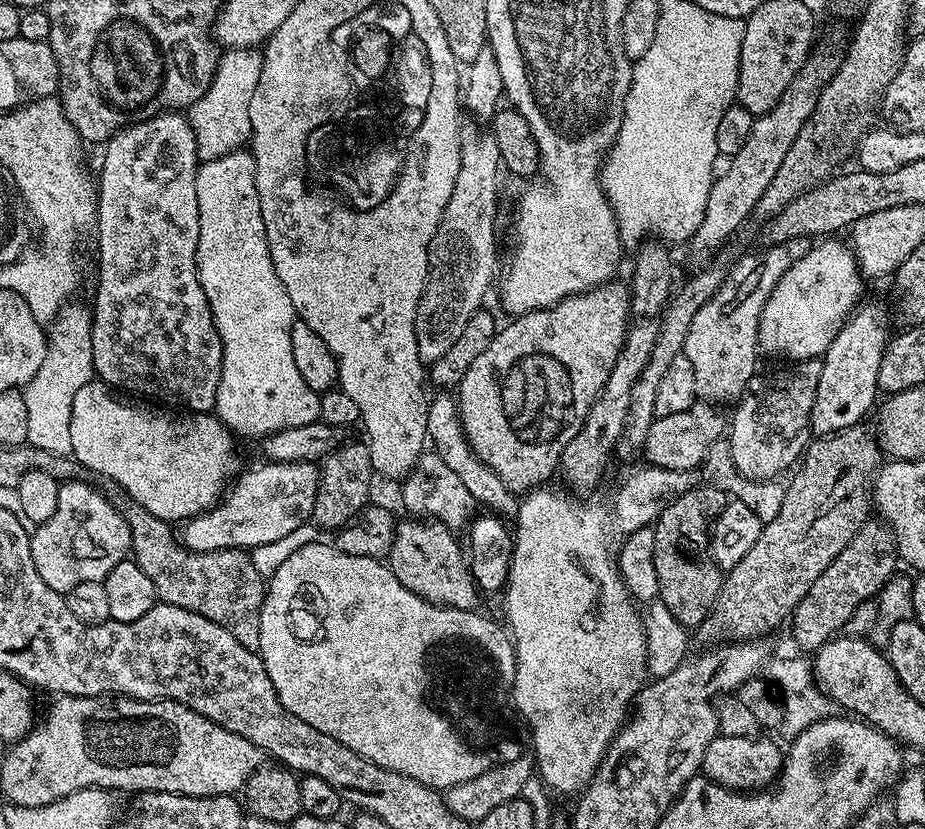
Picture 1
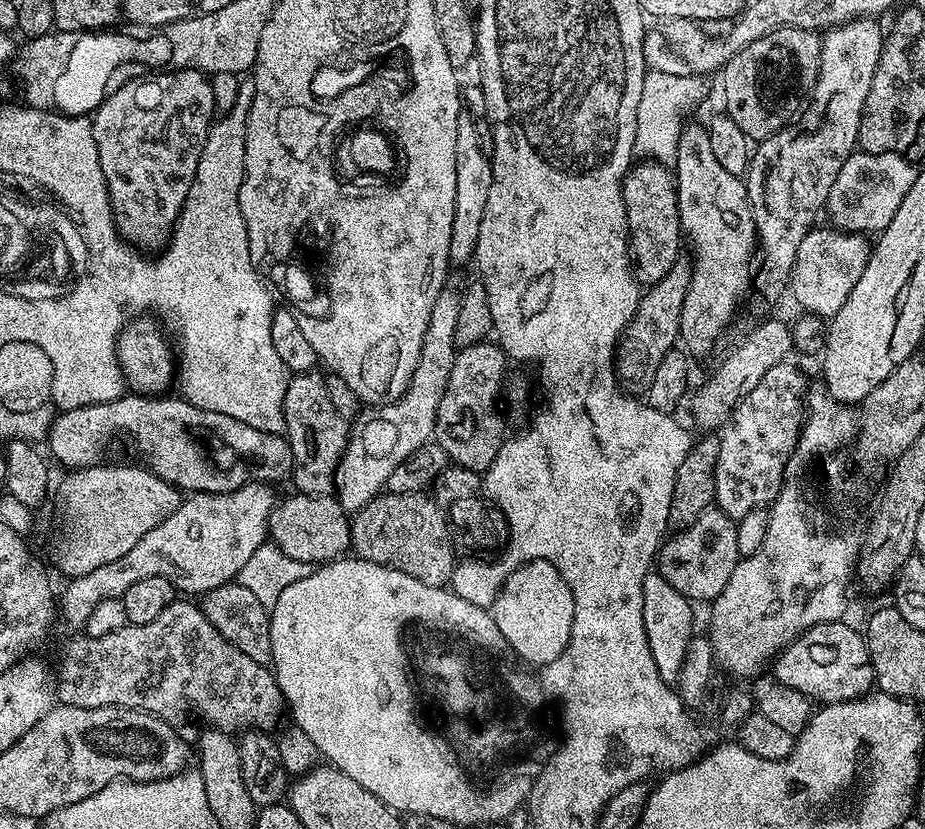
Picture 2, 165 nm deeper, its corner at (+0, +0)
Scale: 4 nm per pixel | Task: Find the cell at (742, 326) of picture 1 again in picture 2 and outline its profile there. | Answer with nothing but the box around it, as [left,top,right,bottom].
[674,123,758,357]

